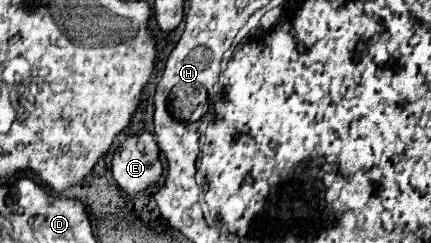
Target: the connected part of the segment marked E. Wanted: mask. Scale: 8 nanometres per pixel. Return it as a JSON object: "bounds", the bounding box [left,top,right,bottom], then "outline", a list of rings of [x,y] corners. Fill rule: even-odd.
{"bounds":[113,132,163,198],"outline":[[[149,132],[125,140],[113,158],[113,178],[129,198],[137,198],[153,188],[163,174],[159,148]]]}

